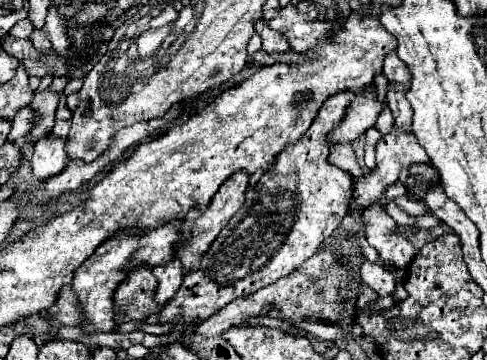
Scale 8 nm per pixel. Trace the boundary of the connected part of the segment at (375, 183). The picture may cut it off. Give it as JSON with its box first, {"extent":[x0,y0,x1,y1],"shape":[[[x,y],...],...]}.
{"extent":[350,128,430,214],"shape":[[[392,128],[392,134],[386,134],[378,144],[376,144],[376,170],[372,170],[368,176],[360,178],[354,182],[354,192],[352,192],[352,202],[350,202],[350,212],[352,214],[360,214],[362,210],[366,210],[372,202],[376,202],[378,198],[382,198],[388,190],[390,184],[394,184],[400,176],[400,170],[404,166],[410,164],[430,164],[428,154],[424,152],[424,148],[416,142],[414,134],[406,134],[402,130]]]}

